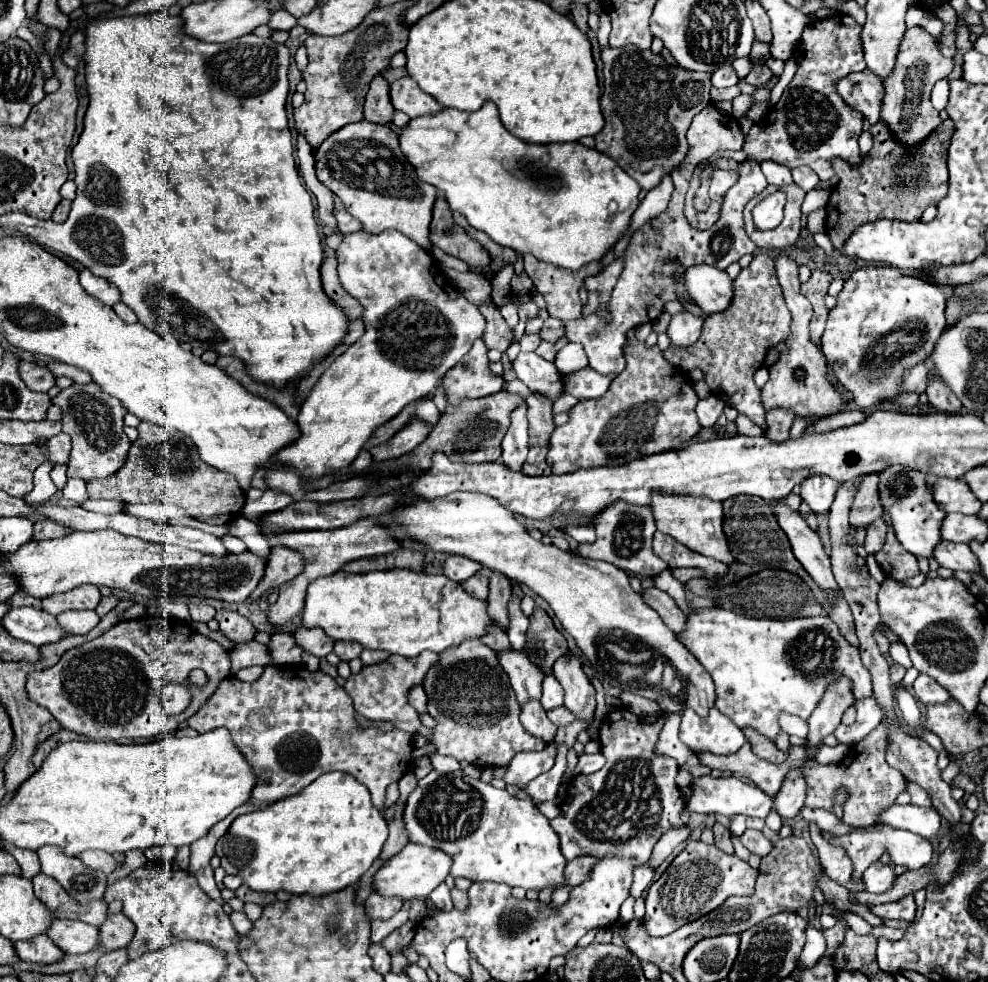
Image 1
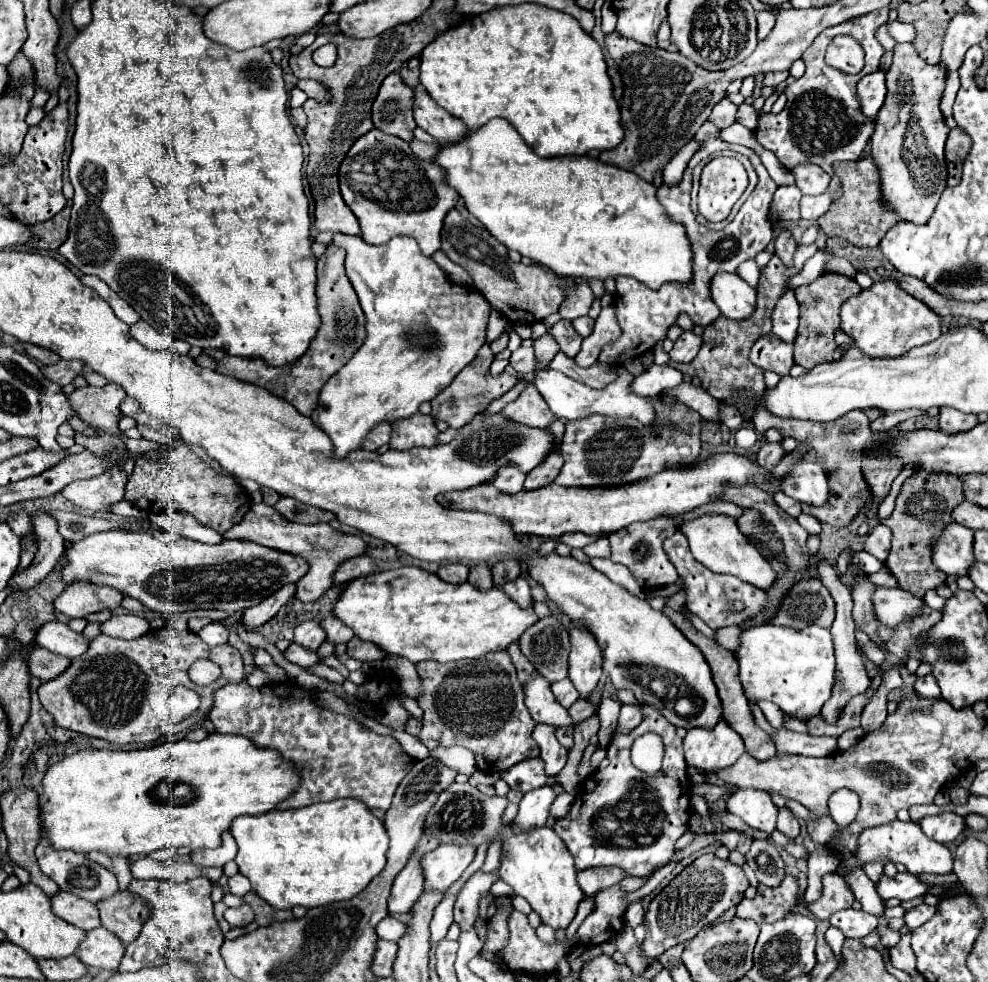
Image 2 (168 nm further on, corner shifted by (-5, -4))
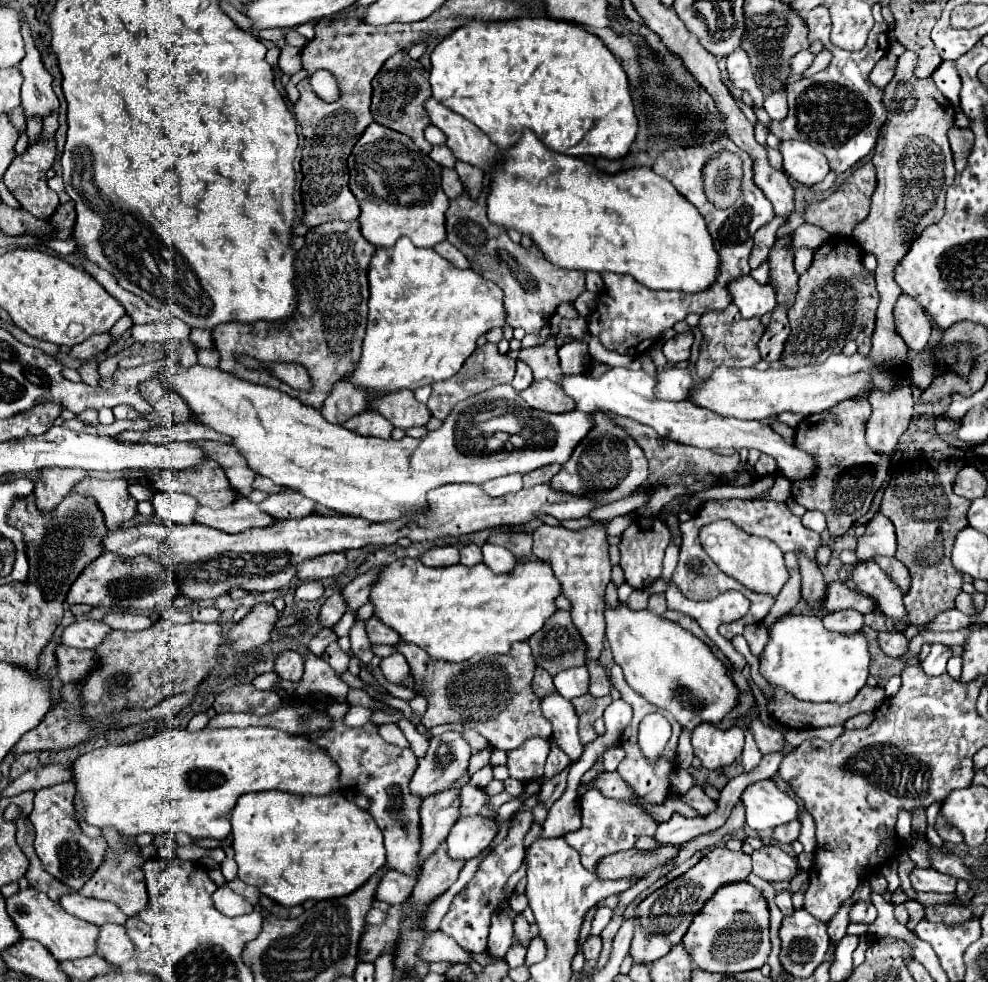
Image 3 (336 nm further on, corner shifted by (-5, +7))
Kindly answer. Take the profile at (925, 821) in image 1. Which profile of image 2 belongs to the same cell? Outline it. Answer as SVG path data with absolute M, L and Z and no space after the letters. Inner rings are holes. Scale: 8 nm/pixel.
M945 811L945 813L935 815L935 817L925 817L919 825L921 825L923 833L927 837L935 839L937 843L951 843L957 837L961 837L963 831L967 829L965 817L961 817L953 811Z

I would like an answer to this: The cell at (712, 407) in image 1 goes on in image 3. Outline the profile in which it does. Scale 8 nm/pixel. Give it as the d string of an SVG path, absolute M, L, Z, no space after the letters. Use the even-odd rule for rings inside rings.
M669 368L657 372L655 396L665 401L678 402L685 400L693 388L693 378L689 368Z

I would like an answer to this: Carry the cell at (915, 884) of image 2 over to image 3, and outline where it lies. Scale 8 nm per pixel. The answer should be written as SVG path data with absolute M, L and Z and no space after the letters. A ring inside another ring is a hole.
M913 868L909 878L911 878L911 884L917 892L953 894L955 892L955 882L957 882L953 876L935 872L933 868Z

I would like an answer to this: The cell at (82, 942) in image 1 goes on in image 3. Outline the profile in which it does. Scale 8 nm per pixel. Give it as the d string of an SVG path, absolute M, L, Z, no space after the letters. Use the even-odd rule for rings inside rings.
M103 924L97 938L97 954L113 966L123 966L135 958L135 946L121 924Z

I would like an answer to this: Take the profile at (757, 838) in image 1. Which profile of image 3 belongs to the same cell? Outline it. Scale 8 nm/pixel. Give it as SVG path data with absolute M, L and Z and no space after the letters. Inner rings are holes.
M765 844L751 854L753 874L769 882L789 882L797 874L797 862L775 844Z

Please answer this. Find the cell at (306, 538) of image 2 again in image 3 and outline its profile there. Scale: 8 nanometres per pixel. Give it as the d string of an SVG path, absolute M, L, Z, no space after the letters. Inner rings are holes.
M237 498L235 504L231 504L231 508L223 508L223 510L199 508L195 516L197 516L195 522L203 522L205 526L211 526L229 534L241 532L253 526L273 526L279 522L269 514L261 512L259 506L249 498Z

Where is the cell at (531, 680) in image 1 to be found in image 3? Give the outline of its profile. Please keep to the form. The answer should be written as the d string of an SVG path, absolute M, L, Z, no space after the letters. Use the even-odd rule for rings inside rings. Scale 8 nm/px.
M549 692L541 698L541 712L553 726L553 740L563 748L563 752L571 758L571 762L577 762L583 744L577 734L577 714L569 700L559 696L559 692Z

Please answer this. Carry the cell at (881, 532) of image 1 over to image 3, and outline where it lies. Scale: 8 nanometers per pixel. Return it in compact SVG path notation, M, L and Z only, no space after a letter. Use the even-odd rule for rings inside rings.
M875 514L873 520L869 520L865 534L857 542L857 556L861 562L871 560L877 554L883 556L895 556L897 540L895 540L895 528L891 520L883 514Z

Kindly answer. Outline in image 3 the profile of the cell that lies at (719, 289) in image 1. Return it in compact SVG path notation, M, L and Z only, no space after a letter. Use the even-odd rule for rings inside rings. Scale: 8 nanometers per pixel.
M749 274L739 276L727 284L727 290L733 298L733 304L739 308L743 318L763 316L765 312L771 312L777 304L775 288L771 284L759 284Z

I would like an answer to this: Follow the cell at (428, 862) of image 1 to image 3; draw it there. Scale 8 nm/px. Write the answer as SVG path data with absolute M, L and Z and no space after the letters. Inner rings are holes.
M467 816L455 822L447 836L447 854L455 860L469 860L485 850L497 834L497 826L485 816Z

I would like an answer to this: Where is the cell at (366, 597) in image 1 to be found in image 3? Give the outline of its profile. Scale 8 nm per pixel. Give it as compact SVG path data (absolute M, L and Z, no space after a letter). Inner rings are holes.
M397 558L395 562L387 564L381 568L377 580L371 584L371 594L369 594L369 602L375 606L375 612L373 616L377 620L381 620L383 624L387 624L389 628L393 628L399 636L401 636L401 642L413 642L417 646L421 646L431 658L435 660L447 660L447 662L463 662L463 660L469 660L471 656L475 654L501 654L501 652L509 652L509 646L513 642L521 642L521 640L527 640L531 634L535 634L539 628L543 628L543 622L557 610L553 600L561 594L561 584L559 580L555 580L553 572L551 572L551 566L549 564L543 564L543 562L525 562L525 564L517 564L517 568L511 572L511 574L493 574L483 562L477 564L477 566L463 566L463 564L457 564L457 566L447 566L447 568L431 568L431 566L425 566L421 560L417 558Z

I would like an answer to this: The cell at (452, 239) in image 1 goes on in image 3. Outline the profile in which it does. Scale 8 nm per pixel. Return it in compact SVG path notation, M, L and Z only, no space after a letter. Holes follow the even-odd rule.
M483 190L479 202L469 200L467 194L451 200L451 206L447 210L447 240L465 254L475 272L495 282L505 292L505 310L509 324L513 328L523 328L527 334L539 332L561 302L577 300L577 296L585 292L585 272L559 268L547 262L535 246L533 250L525 250L521 244L511 242L505 228L495 226L487 220L485 192L487 190Z

